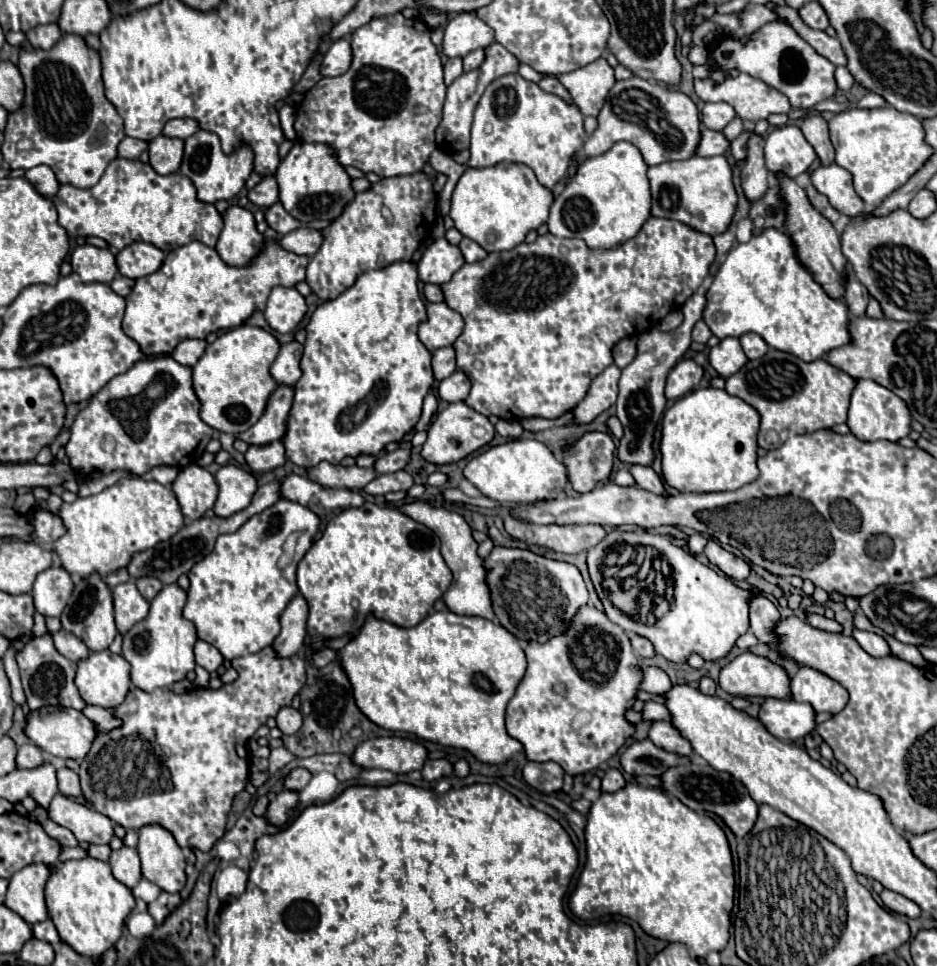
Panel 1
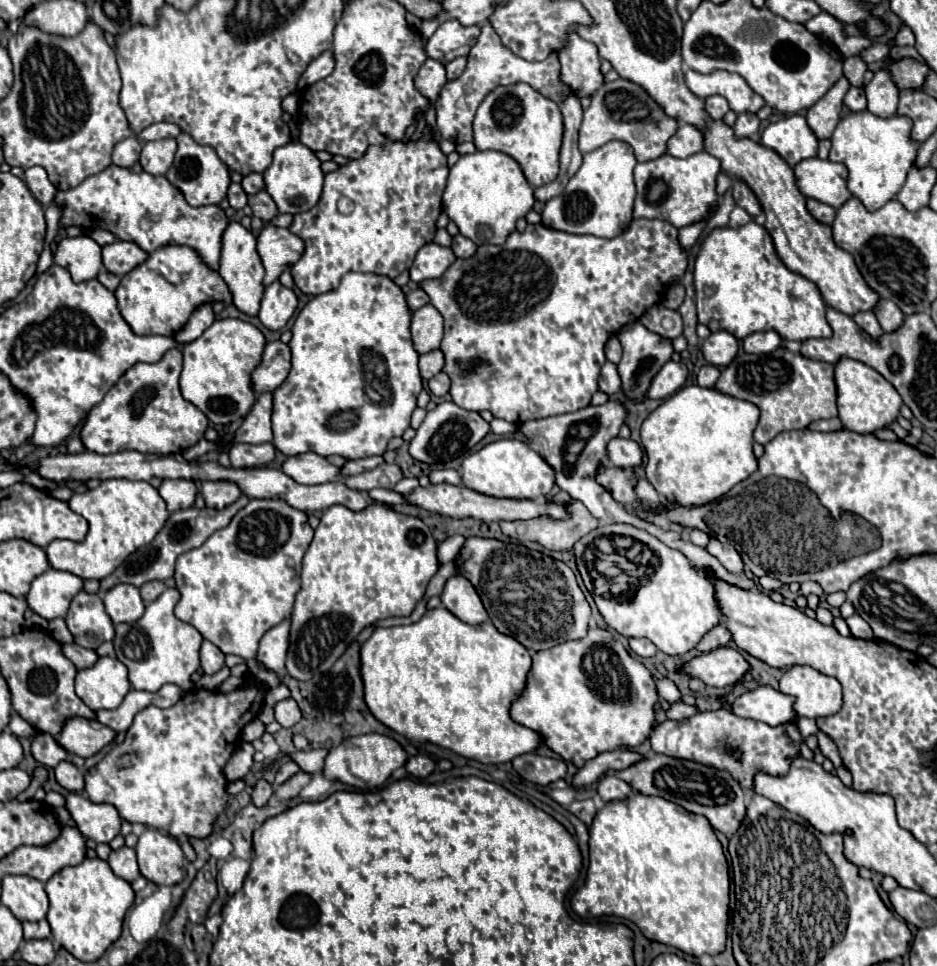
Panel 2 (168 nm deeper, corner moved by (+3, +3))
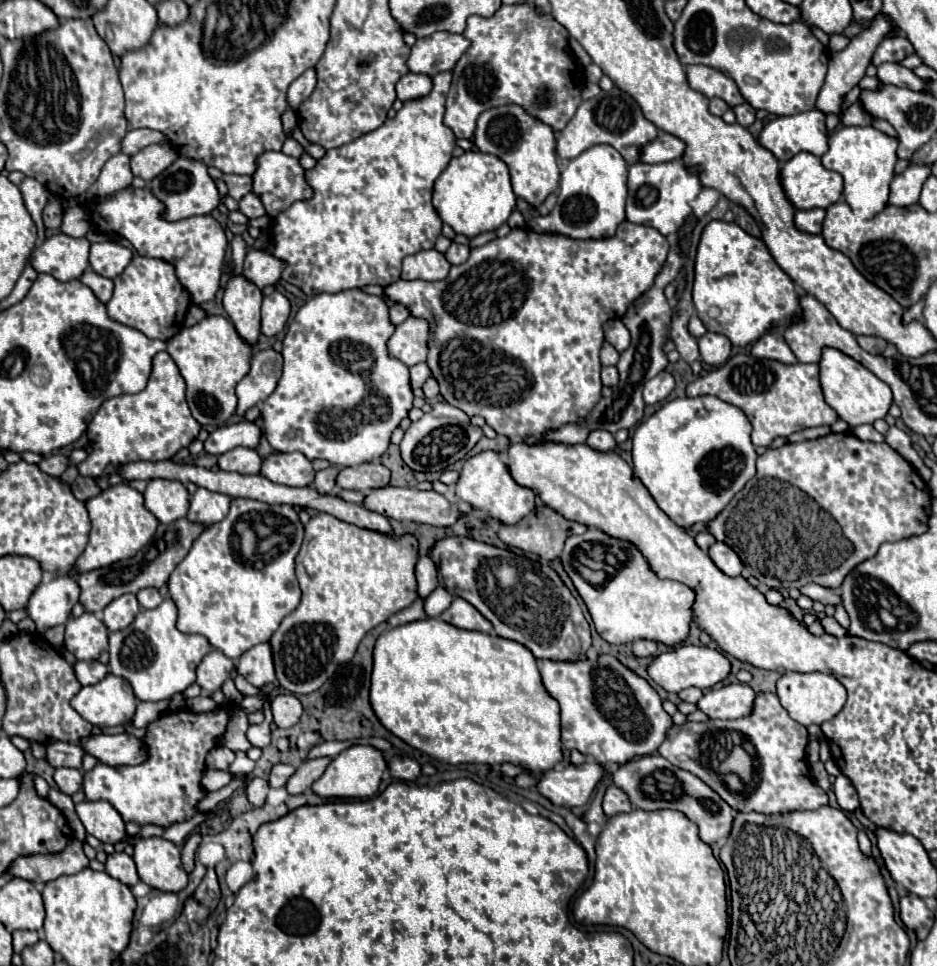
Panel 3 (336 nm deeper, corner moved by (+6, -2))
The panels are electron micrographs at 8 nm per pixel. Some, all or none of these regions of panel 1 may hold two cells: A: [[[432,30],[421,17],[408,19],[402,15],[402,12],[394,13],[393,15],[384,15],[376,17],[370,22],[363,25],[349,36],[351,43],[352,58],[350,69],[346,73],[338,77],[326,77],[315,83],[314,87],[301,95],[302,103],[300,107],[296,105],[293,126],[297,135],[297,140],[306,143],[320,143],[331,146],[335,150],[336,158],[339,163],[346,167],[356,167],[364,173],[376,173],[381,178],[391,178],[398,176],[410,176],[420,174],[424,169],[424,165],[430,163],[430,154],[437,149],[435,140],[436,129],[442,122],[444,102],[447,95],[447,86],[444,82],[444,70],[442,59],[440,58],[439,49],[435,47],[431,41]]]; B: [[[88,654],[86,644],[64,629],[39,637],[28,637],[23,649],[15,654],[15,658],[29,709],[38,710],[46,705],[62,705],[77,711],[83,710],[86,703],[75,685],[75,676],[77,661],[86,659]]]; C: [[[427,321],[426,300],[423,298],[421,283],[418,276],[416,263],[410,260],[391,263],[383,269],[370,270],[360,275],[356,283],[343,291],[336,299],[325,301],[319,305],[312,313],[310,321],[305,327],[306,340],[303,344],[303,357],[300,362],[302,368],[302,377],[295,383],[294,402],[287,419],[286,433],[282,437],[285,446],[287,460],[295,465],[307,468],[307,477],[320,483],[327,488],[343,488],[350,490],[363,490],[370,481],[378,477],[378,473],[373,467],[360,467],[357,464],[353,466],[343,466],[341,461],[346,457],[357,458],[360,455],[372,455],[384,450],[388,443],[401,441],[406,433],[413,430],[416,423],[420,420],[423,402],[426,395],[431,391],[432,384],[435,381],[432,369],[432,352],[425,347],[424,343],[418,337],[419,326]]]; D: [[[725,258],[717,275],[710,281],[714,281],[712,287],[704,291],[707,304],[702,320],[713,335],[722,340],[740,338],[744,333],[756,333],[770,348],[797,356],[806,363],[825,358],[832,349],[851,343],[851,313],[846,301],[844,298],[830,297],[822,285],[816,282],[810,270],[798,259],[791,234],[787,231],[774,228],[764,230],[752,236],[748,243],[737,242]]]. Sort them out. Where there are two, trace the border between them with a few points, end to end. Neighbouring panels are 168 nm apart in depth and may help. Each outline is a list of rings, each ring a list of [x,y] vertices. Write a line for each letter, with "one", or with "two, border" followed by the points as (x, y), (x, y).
A: one
B: two, border (51, 634), (53, 646), (61, 654), (76, 662)
C: two, border (340, 464), (322, 460), (314, 466), (307, 468)
D: one

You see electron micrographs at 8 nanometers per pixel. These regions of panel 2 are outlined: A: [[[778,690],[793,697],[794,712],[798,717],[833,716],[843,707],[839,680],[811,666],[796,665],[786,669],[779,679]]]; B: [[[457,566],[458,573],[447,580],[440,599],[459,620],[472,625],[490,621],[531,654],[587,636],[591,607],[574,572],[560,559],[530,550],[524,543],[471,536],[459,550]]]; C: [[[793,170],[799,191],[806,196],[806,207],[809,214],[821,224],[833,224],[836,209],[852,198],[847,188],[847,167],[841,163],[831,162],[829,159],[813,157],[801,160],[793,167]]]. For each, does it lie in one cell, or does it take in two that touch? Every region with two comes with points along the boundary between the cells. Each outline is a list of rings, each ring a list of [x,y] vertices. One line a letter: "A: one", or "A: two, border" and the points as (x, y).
A: one
B: two, border (458, 574), (461, 574), (472, 585), (490, 620)
C: two, border (806, 199), (808, 197), (818, 199), (836, 208)

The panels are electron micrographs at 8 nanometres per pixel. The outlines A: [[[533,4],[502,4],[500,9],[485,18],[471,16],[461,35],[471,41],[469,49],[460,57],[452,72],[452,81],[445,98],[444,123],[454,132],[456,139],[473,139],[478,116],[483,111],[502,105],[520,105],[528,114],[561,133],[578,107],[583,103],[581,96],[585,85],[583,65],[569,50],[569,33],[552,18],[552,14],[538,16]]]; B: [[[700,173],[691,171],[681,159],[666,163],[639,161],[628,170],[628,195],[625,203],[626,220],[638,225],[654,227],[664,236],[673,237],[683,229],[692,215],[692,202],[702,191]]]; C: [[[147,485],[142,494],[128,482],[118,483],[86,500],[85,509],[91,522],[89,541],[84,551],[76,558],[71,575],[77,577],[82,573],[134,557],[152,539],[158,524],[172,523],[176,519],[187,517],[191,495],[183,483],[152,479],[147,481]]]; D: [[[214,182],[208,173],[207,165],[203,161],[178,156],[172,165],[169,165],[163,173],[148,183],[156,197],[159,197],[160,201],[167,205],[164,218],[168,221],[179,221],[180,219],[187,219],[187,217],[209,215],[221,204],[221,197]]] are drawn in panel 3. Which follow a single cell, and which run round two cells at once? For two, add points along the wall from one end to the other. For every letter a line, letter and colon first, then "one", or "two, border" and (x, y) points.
A: one
B: one
C: two, border (143, 494), (143, 504), (160, 522)
D: one

